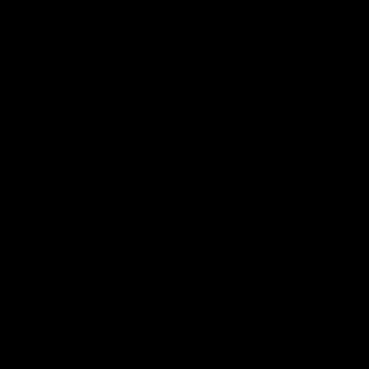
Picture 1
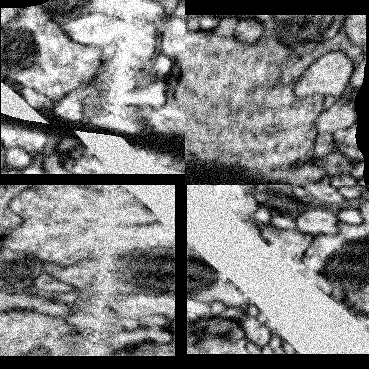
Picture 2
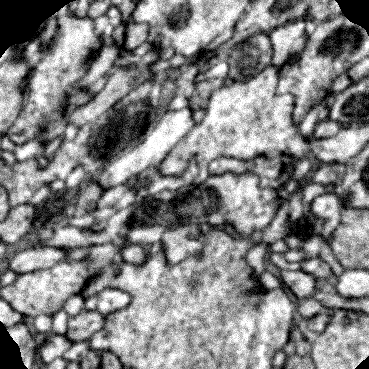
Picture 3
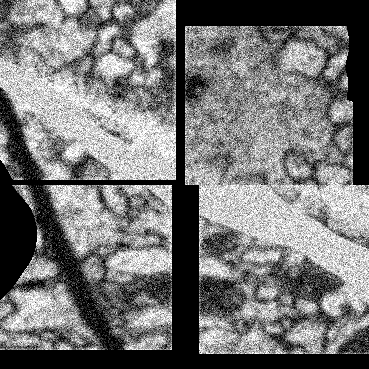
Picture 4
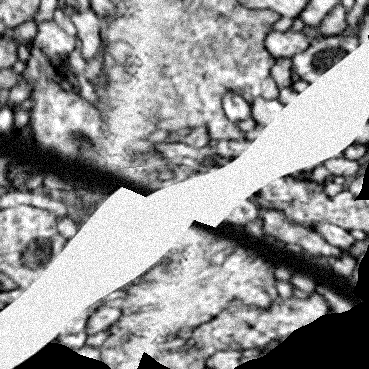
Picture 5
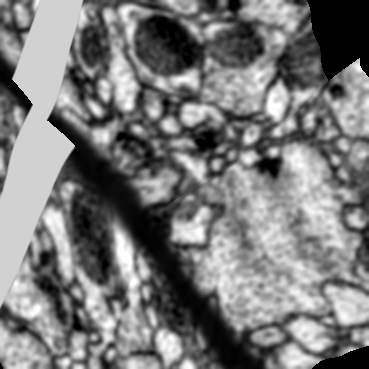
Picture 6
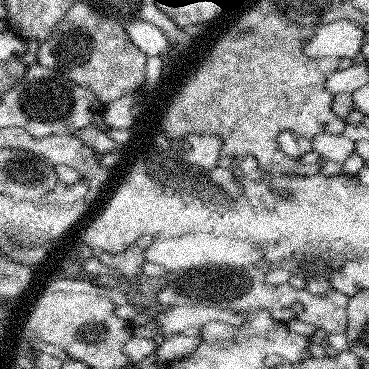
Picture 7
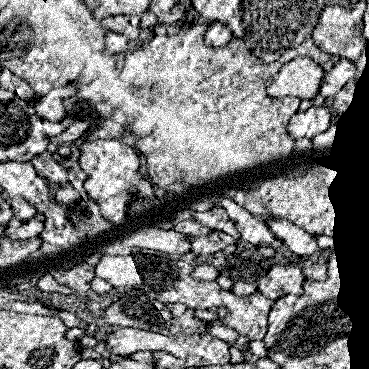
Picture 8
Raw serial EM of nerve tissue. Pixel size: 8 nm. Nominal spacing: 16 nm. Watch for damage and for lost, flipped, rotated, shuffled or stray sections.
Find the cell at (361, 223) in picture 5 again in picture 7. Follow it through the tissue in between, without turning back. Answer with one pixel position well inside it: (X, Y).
(343, 202)

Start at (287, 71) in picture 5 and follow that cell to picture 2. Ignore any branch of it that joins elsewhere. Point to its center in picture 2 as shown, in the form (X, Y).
(324, 144)

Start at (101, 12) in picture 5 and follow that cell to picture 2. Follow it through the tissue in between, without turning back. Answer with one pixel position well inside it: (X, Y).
(153, 13)

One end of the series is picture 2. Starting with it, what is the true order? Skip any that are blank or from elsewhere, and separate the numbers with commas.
2, 6, 3, 8, 7, 4, 5

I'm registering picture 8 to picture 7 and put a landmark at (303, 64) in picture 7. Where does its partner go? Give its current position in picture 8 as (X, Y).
(265, 105)

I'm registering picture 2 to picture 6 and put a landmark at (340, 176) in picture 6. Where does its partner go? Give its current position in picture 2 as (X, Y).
(206, 26)

